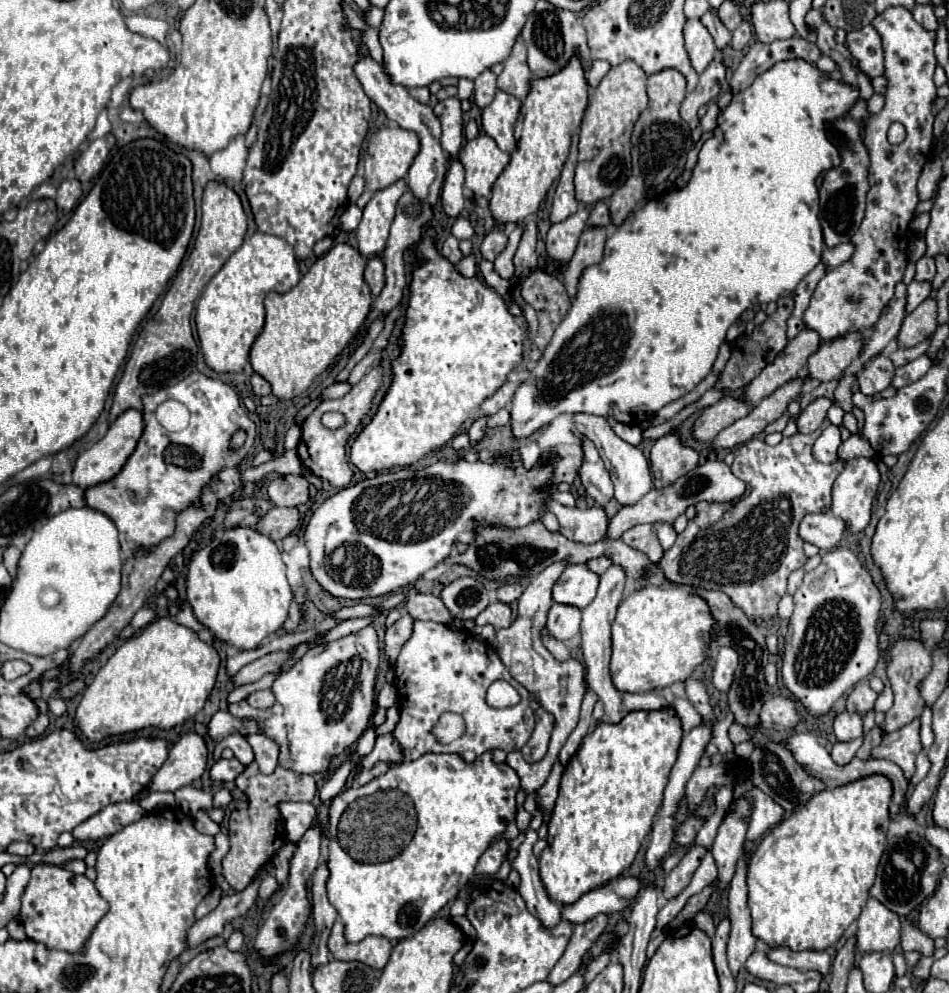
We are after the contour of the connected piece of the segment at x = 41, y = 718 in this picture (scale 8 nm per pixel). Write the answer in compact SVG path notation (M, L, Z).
M38 714L38 718L26 728L26 736L28 738L38 738L40 734L44 734L46 726L48 726L48 714Z

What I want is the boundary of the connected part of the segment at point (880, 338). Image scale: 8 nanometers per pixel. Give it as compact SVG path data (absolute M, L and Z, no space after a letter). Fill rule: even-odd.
M898 282L896 286L896 294L894 298L888 302L888 306L882 310L878 322L876 322L876 330L870 336L870 340L866 342L860 360L862 364L868 364L876 354L880 354L886 344L898 336L902 320L906 316L906 284Z

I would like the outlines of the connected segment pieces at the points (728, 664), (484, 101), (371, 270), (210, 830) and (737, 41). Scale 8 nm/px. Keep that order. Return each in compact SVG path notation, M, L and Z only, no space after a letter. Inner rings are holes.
M722 646L716 658L716 666L714 666L714 686L720 692L726 692L730 688L730 682L734 678L734 670L738 666L738 652L730 646Z
M484 70L476 80L474 80L474 102L480 108L486 108L496 94L496 74L492 70Z
M374 256L374 258L368 260L366 272L364 272L364 280L366 280L366 284L370 286L374 298L382 292L382 288L384 288L384 284L386 284L386 274L384 274L384 270L386 270L386 266L384 266L382 258Z
M202 810L198 811L194 816L195 828L203 834L215 836L220 832L219 824L212 821L208 814Z
M742 22L734 32L732 32L732 48L734 50L744 50L752 40L752 26L748 22Z

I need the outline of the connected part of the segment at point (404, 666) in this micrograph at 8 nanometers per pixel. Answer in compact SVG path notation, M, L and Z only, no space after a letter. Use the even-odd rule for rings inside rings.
M416 620L412 636L402 646L394 670L400 696L400 720L392 734L400 742L404 760L416 760L426 752L458 752L466 762L472 762L486 750L520 750L534 732L536 718L528 706L528 690L510 676L494 648L466 632L452 630L438 622ZM496 680L510 682L522 696L520 704L502 710L488 706L486 690ZM442 712L458 712L466 722L464 736L450 744L440 744L432 734Z

